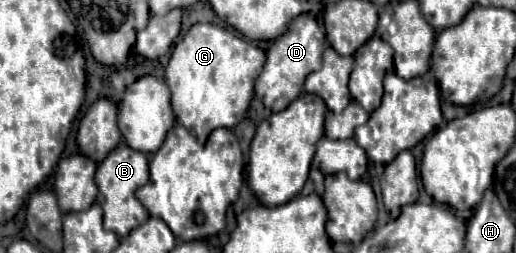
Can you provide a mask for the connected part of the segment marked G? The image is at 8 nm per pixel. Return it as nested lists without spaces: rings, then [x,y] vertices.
[[[211,23],[193,25],[173,47],[165,81],[171,89],[171,105],[177,121],[203,145],[213,129],[233,129],[253,97],[253,83],[265,65],[265,53],[225,27]]]

